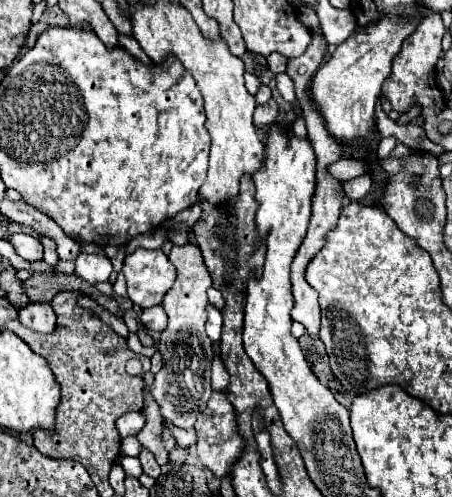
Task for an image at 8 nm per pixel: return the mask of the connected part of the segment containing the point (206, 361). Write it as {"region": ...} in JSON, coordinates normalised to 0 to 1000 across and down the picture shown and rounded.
{"region":[[[425,489],[407,497],[385,493],[372,521],[389,537],[394,557],[358,606],[372,630],[372,658],[358,666],[350,686],[350,706],[358,710],[363,738],[345,751],[336,795],[354,815],[354,831],[363,847],[376,847],[403,863],[420,863],[429,859],[434,839],[456,823],[456,811],[469,795],[469,779],[465,779],[469,686],[451,666],[451,650],[456,650],[451,618],[460,610],[456,586],[469,573],[469,561],[451,533],[442,501]]]}

